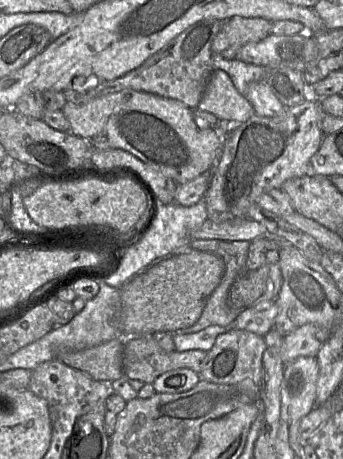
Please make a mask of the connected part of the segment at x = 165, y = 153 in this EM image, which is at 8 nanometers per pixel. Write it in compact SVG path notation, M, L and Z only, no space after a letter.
M121 90L99 96L85 104L66 102L62 112L70 124L70 132L85 139L94 149L128 151L172 178L178 185L184 185L201 174L210 173L223 146L223 136L217 130L199 128L193 118L193 109L185 103L148 92Z

